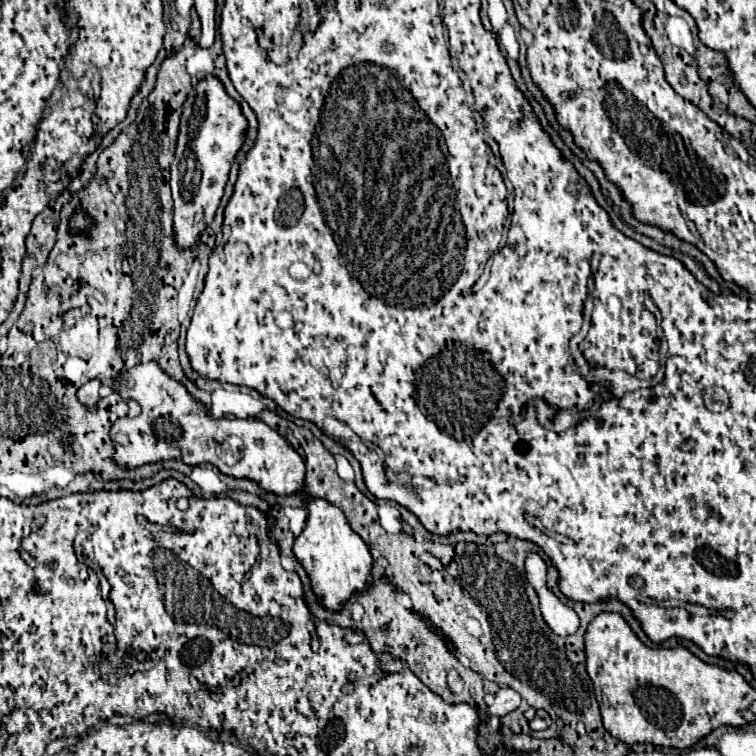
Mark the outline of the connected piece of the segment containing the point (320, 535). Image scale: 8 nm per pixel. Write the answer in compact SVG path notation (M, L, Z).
M313 498L309 500L307 508L307 526L303 534L295 540L293 552L307 570L313 590L321 598L321 602L331 610L339 610L343 602L349 600L355 592L367 588L367 574L371 572L373 558L367 544L361 540L359 534L351 530L345 514L337 506L329 504L327 500Z

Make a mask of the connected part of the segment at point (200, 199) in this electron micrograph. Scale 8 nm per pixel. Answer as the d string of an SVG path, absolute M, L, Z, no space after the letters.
M211 76L193 88L185 102L175 160L171 164L171 190L175 200L175 240L181 248L197 244L199 234L213 222L235 154L241 150L247 120L239 104L227 96L223 84Z

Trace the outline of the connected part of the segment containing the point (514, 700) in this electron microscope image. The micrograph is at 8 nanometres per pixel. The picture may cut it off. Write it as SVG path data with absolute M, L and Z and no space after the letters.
M501 688L497 694L495 694L495 702L487 708L489 716L505 716L509 712L513 712L515 708L519 708L521 704L521 694L511 690L511 688Z

